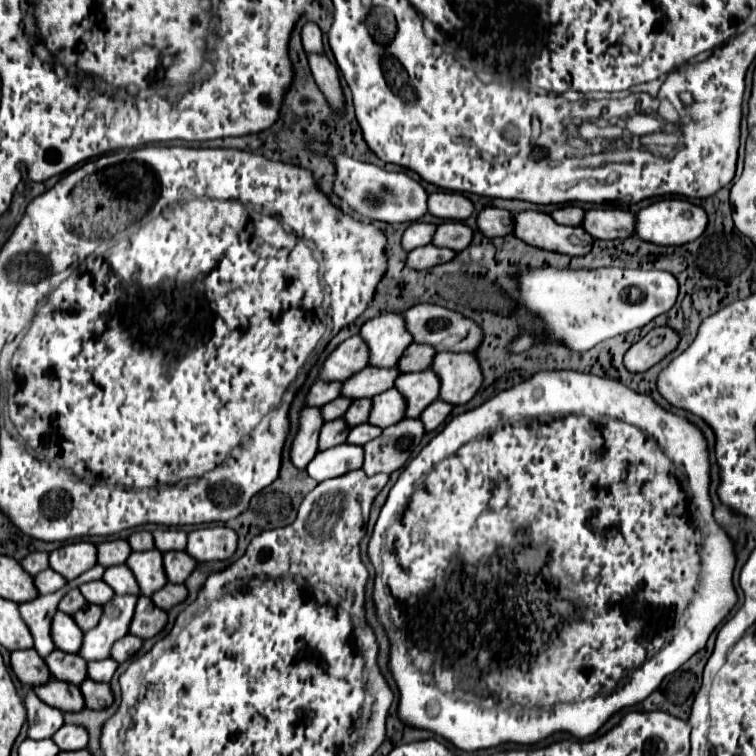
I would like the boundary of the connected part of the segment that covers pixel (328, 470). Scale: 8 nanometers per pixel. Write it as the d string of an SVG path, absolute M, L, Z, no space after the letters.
M341 444L341 446L333 446L329 450L317 452L317 456L307 466L307 474L313 480L323 482L329 478L343 476L361 466L363 466L363 446Z

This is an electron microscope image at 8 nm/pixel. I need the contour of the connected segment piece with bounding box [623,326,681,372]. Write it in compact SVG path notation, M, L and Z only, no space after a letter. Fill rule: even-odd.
M659 326L647 332L637 344L633 344L625 354L625 368L629 372L645 372L653 364L661 362L679 346L679 334L669 326Z

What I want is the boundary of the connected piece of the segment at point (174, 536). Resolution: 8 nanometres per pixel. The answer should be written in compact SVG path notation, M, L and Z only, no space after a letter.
M163 528L153 532L155 538L155 546L161 552L169 552L169 550L185 550L187 548L187 534L183 530L173 530L173 528Z

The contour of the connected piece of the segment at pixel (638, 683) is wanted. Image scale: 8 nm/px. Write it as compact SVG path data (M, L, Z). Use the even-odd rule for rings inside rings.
M573 370L537 372L531 378L527 378L525 382L521 382L505 392L499 392L497 396L493 396L491 400L481 404L479 408L463 412L463 414L452 418L401 472L401 476L391 488L380 511L371 540L369 540L369 546L367 546L367 556L369 556L376 573L373 591L376 613L390 642L387 668L389 668L389 672L397 684L397 690L399 690L399 708L397 708L399 720L411 728L429 730L437 736L443 736L447 742L451 742L459 750L477 752L477 750L497 748L501 744L531 746L531 744L543 742L545 738L549 738L557 732L569 732L575 738L587 738L587 736L595 734L621 708L635 706L635 704L643 702L651 692L655 692L661 686L661 680L667 674L673 674L675 670L679 670L693 654L697 654L701 648L705 648L711 632L737 604L737 592L733 588L733 570L735 570L735 562L737 562L735 548L733 548L733 540L727 536L727 532L713 518L713 502L709 496L709 484L711 484L709 470L711 470L711 464L709 464L707 440L705 440L703 432L691 420L661 408L651 396L639 394L639 392L627 388L625 384L621 384L619 380L601 378L595 374L581 374L581 372L573 372ZM397 512L401 512L399 520L393 522L393 516L397 516ZM475 562L481 562L481 566L495 566L493 584L489 584L487 578L477 576L477 572L481 572L481 566L473 566ZM687 604L689 604L689 614L687 614L689 620L685 620L685 624L683 624L683 614L685 614ZM413 656L427 660L427 664L417 664L417 668L423 672L423 676L421 676L421 672L417 672ZM441 678L457 678L455 692L451 692L451 694L441 692L437 688L437 680L441 680Z

